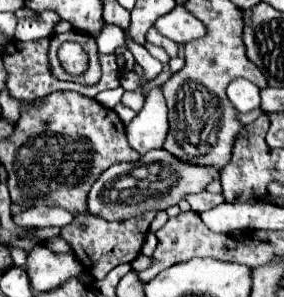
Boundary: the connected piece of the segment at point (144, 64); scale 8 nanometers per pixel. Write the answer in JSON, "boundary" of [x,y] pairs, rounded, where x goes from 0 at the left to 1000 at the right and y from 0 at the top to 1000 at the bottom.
{"boundary":[[[447,128],[447,162],[468,175],[482,215],[496,215],[496,229],[504,229],[504,242],[511,242],[511,269],[532,276],[532,269],[546,269],[546,263],[567,249],[574,215],[567,215],[560,202],[546,202],[546,195],[518,175],[511,155],[489,155],[489,148],[475,148],[461,128]]]}

